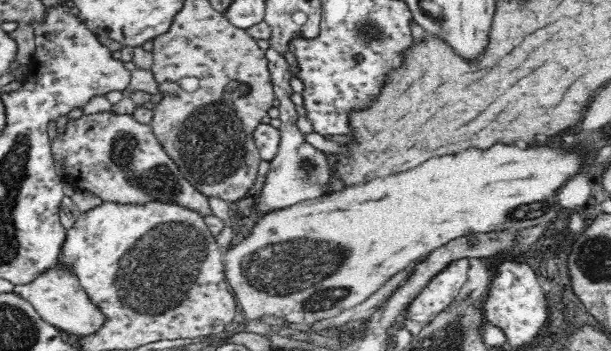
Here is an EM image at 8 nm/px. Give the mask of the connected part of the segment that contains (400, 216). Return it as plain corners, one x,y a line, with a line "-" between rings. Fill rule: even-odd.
493,145
487,151
481,149
469,149
469,151
461,151
457,155
445,155
445,157
437,157
437,159
429,159
423,165
399,173
399,175
389,175
389,177
381,177
381,179
373,179
365,185
355,185
355,187
345,187
343,191
337,193
329,193
321,198
308,199
304,202
296,203
295,206
289,206
283,210
271,212
255,223
244,236
244,239
236,245
230,245
228,248
222,248
223,260
228,284
236,295
236,301
245,311
244,321
239,327
233,331
233,334
244,332
245,325
253,319
258,319
262,315
276,315
283,317
291,326
297,324
305,324
310,326
321,319
327,319
339,315
344,310
351,309
356,305
364,303
371,295
375,293
388,279
393,275
403,271
411,262
429,254
429,251
449,243
451,239
457,239
469,234
491,233
499,231
524,231
533,226
540,226
547,223
559,213
557,207
525,207
529,203
553,203
555,201
555,193
557,189
569,179
573,177
579,169
581,169
583,157
579,157
577,153
569,153
561,147
531,147
531,149
519,149
515,145

